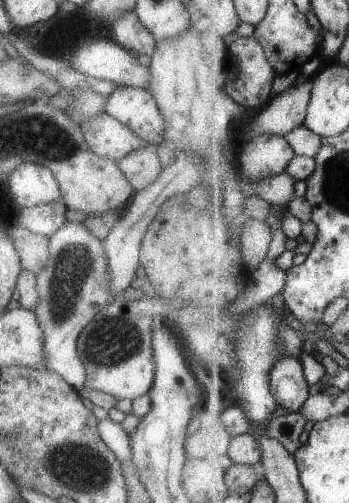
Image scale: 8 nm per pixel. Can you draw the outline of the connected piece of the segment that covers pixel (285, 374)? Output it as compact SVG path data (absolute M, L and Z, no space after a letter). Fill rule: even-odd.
M283 355L270 372L270 385L274 397L287 413L300 412L314 391L305 376L301 358Z

